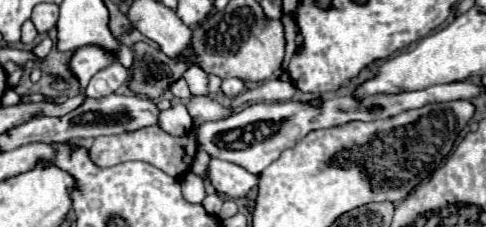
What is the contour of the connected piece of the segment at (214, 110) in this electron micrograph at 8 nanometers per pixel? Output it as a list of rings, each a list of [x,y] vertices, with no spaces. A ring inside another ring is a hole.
[[[193,96],[187,108],[193,116],[193,124],[201,124],[205,120],[221,120],[229,116],[229,110],[225,110],[215,98],[209,96]]]

